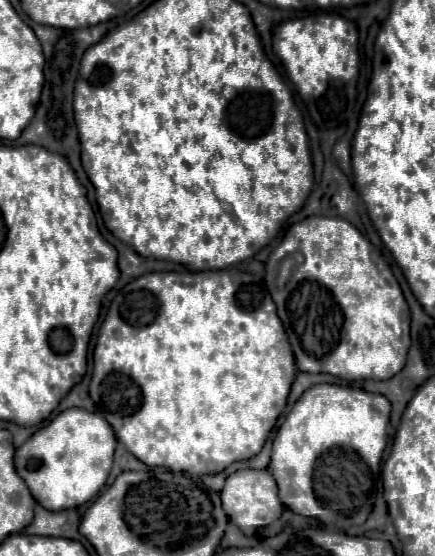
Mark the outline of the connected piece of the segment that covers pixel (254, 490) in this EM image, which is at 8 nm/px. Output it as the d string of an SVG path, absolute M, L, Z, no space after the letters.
M253 468L237 470L231 476L227 476L225 486L221 490L221 504L229 520L235 526L239 526L245 534L253 534L257 528L275 522L283 512L283 504L277 498L277 484L273 476L267 470L253 470Z

